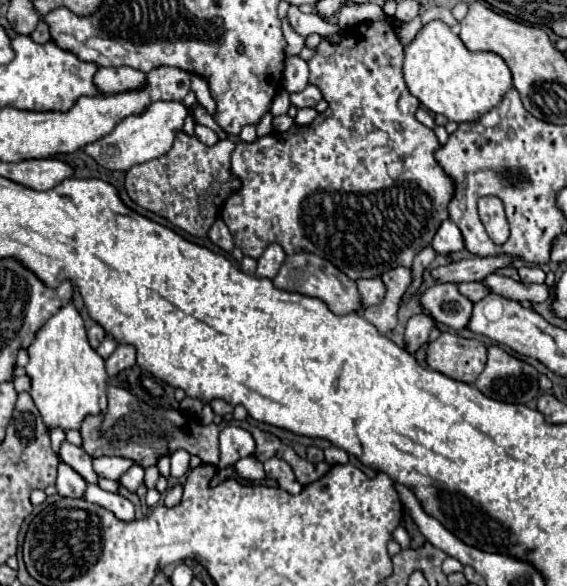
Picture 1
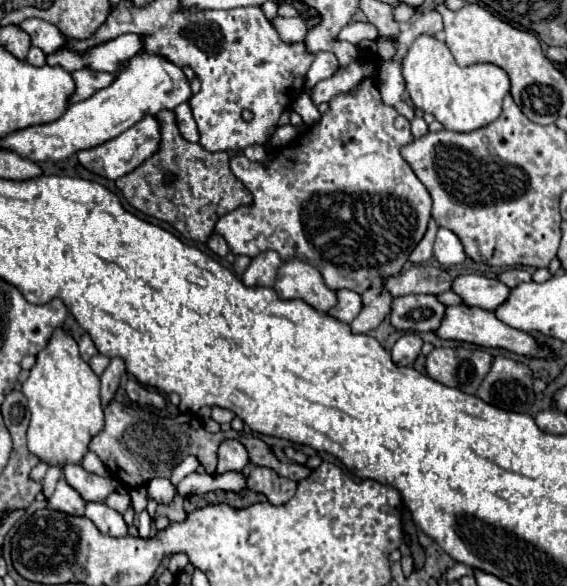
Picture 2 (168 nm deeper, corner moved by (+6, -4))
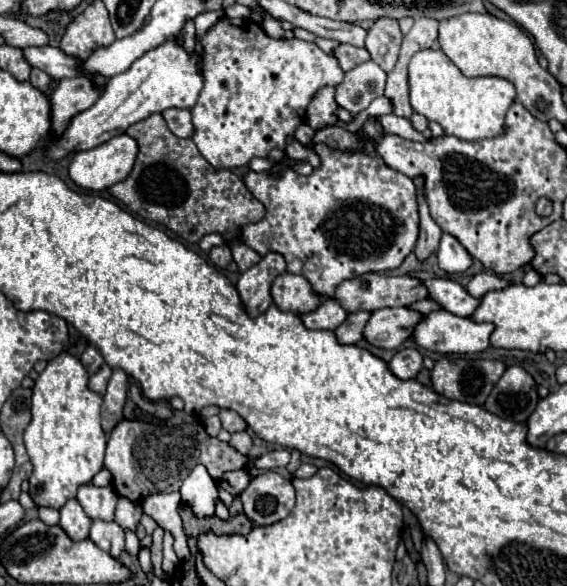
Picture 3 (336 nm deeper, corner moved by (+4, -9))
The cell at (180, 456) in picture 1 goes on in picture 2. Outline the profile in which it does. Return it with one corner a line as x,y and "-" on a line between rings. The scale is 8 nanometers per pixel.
188,456
188,458
184,458
176,468
174,468
174,472
172,472
172,484
178,484
184,476
188,476
188,474
192,474
192,472
196,472
196,468
200,466
200,462
198,462
198,458
196,456

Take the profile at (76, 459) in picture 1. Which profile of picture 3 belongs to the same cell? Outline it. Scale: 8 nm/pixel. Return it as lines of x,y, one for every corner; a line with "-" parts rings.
86,483
86,485
78,487
78,501
80,501
80,505
84,507
84,511
90,519
110,521
114,517
118,493
112,485
96,487
92,483

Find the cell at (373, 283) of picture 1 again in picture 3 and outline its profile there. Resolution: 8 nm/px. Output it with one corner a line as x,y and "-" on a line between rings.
324,299
320,309
316,309
314,313
302,315
302,321
308,329
330,329
330,331
334,331
336,327
340,327
346,321
346,317
348,317
348,313
338,301

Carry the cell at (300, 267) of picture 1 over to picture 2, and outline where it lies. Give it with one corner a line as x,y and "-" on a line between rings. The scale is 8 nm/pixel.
300,260
284,262
278,268
274,290
282,300
304,300
318,312
328,312
336,304
336,294
328,290
320,272

